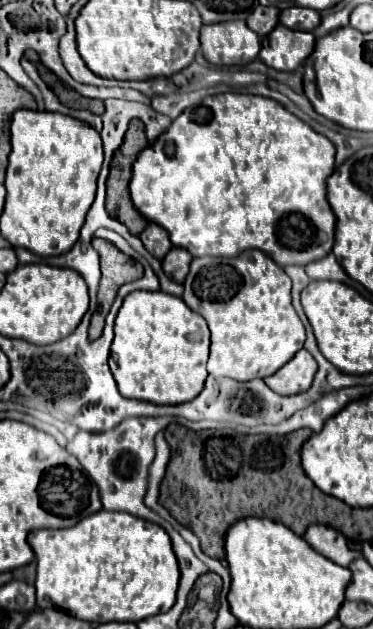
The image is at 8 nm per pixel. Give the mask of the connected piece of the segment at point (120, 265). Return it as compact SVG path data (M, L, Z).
M92 239L92 247L100 255L100 269L102 269L102 281L98 289L98 313L92 315L88 339L98 339L104 327L104 319L116 299L118 289L124 283L136 281L142 277L142 265L118 251L112 243L104 239Z

